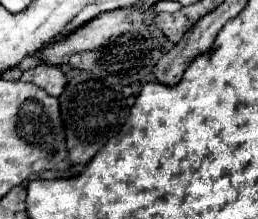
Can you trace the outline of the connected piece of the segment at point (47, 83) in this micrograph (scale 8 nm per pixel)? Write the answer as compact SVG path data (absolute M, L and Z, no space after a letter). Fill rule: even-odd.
M38 64L30 70L24 70L20 80L26 80L26 82L34 82L36 86L42 86L48 94L52 96L58 96L62 94L62 88L66 84L66 76L62 74L62 70L58 66L46 66L46 64Z

